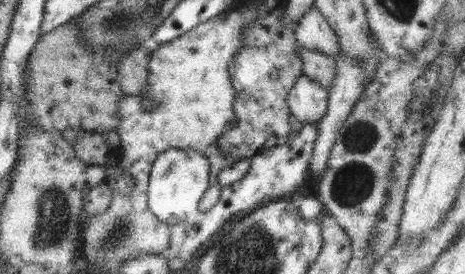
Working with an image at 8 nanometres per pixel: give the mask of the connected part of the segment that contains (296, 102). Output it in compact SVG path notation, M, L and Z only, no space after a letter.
M300 76L287 95L287 104L291 114L305 123L317 124L328 103L328 90L309 77Z

